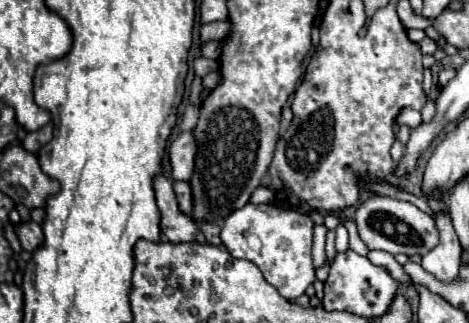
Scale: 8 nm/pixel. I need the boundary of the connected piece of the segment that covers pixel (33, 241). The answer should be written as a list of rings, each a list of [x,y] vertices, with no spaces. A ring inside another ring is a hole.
[[[29,221],[29,223],[21,223],[17,227],[17,237],[21,241],[21,247],[25,251],[35,251],[43,245],[43,229],[41,225],[37,225],[35,221]]]

